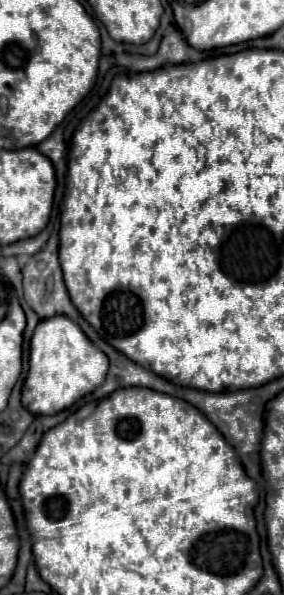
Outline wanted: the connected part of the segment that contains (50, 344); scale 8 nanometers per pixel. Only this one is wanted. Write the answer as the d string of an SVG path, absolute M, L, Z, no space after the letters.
M54 316L36 326L30 340L28 366L22 388L22 406L32 414L50 416L70 408L76 400L98 388L108 372L108 358L68 316Z

